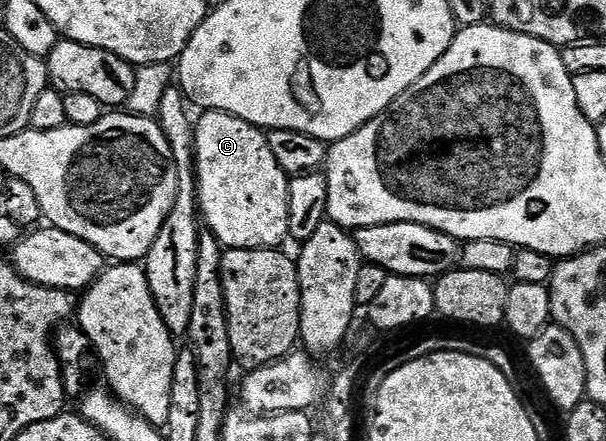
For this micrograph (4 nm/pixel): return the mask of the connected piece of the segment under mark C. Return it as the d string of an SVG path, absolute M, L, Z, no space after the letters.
M223 111L201 112L194 124L194 162L196 164L196 178L198 181L198 205L201 218L205 226L217 237L226 249L278 249L283 246L282 242L290 239L288 229L288 189L290 188L291 176L284 169L280 169L280 161L276 161L272 149L268 149L266 140L267 132L261 127L253 127L248 121L238 119L235 115L229 115Z

